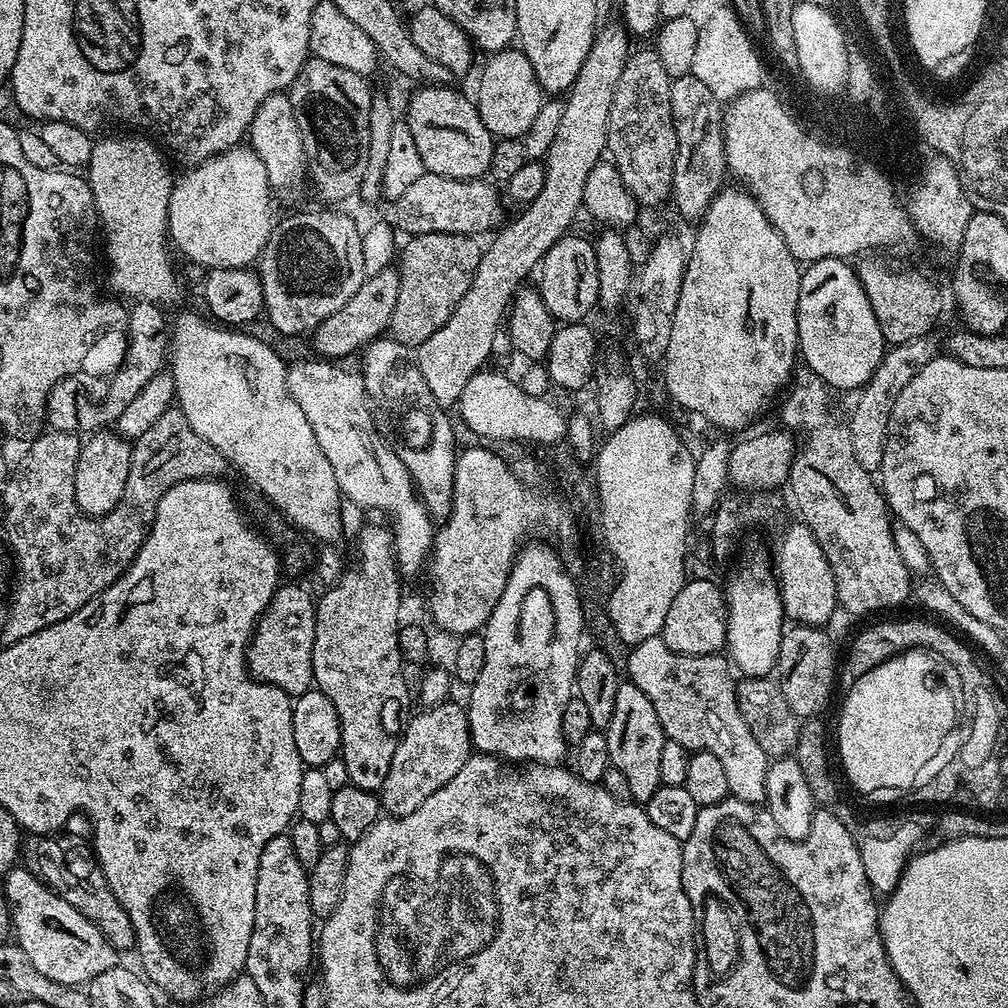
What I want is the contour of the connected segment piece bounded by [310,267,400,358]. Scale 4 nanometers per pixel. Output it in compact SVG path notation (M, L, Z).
M395 267L386 270L378 270L378 274L364 279L358 294L342 306L330 318L326 318L316 331L311 333L310 340L317 348L319 355L324 358L340 358L336 356L348 356L351 352L359 353L361 349L379 340L389 331L394 314L394 306L398 303L398 282L400 281L399 271Z

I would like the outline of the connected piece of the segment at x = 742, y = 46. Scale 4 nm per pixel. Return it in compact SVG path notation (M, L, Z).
M723 4L709 21L699 27L698 45L691 63L691 75L709 87L722 104L729 103L750 89L763 85L764 66L754 50L751 35L729 5Z

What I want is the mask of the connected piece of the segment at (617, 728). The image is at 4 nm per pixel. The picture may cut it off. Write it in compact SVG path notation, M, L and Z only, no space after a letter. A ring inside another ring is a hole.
M621 682L618 686L618 698L614 698L614 718L610 718L606 735L612 767L622 770L630 786L632 800L641 806L647 805L661 785L661 755L666 737L653 703L634 683Z

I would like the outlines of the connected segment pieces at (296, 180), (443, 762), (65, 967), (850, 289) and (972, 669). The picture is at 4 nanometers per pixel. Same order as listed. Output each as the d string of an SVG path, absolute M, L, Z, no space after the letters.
M276 92L273 96L268 96L262 102L262 106L258 106L254 114L254 122L248 127L247 139L258 154L258 158L262 158L262 166L266 166L268 187L273 193L296 192L306 184L302 134L298 134L298 122L284 92Z
M453 702L425 707L416 717L404 725L403 733L394 750L390 771L386 774L378 795L383 811L393 816L413 813L426 800L454 778L469 756L473 755L472 735L468 725L468 713Z
M13 866L6 874L2 882L2 895L8 899L8 910L10 913L10 926L14 931L15 943L34 962L34 970L38 974L46 974L54 982L62 982L73 986L87 985L98 974L106 974L106 970L117 967L118 949L102 934L102 930L97 924L92 922L86 914L82 914L66 902L56 892L53 892L36 873L31 872L23 866Z
M822 258L811 261L800 273L798 290L798 356L803 367L818 374L829 389L859 390L878 370L886 341L874 318L870 298L860 285L860 274L847 259Z
M884 620L881 624L872 624L857 634L856 641L853 642L852 649L848 652L848 664L853 668L856 676L861 676L871 668L878 667L883 660L889 660L891 656L905 650L931 650L951 665L958 680L968 680L968 688L976 692L976 688L984 684L984 680L980 680L980 674L985 669L972 657L973 649L964 648L965 641L959 635L949 631L947 627L933 623L931 624L928 620L920 620L917 624L912 620Z

